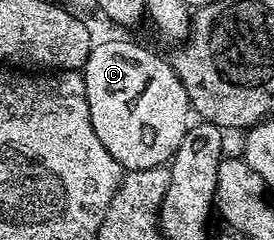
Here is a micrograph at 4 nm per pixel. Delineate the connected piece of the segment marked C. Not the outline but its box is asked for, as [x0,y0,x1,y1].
[83,39,191,171]

